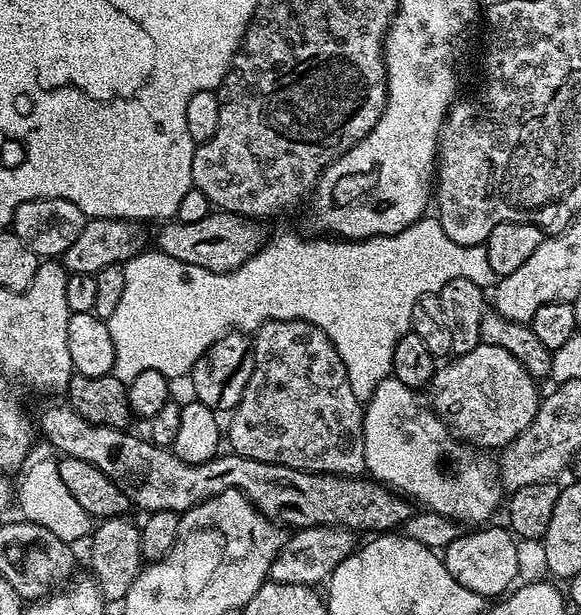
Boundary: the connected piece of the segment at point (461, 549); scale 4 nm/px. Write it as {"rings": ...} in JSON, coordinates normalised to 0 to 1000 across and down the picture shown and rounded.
{"rings":[[[869,855],[835,860],[809,860],[792,867],[759,898],[761,917],[778,932],[778,938],[799,958],[838,971],[864,971],[886,953],[885,940],[892,935],[893,878]]]}

